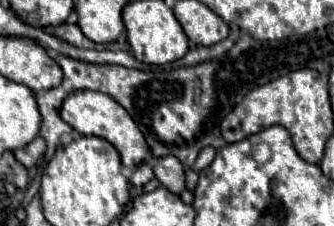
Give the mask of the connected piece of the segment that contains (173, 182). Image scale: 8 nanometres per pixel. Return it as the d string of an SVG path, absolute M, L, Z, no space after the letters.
M162 156L156 160L152 168L154 168L154 176L170 192L180 194L184 190L184 166L178 162L176 156Z

